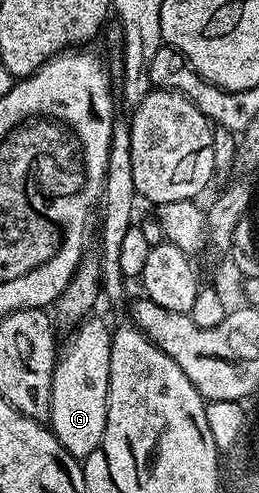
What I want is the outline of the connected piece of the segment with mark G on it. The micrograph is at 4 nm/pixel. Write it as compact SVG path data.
M88 318L74 329L67 349L62 349L55 362L55 373L52 375L52 402L49 417L49 427L55 433L55 440L69 450L76 458L86 458L97 450L103 441L107 425L107 399L109 398L109 354L111 353L112 329L107 328L103 320Z

